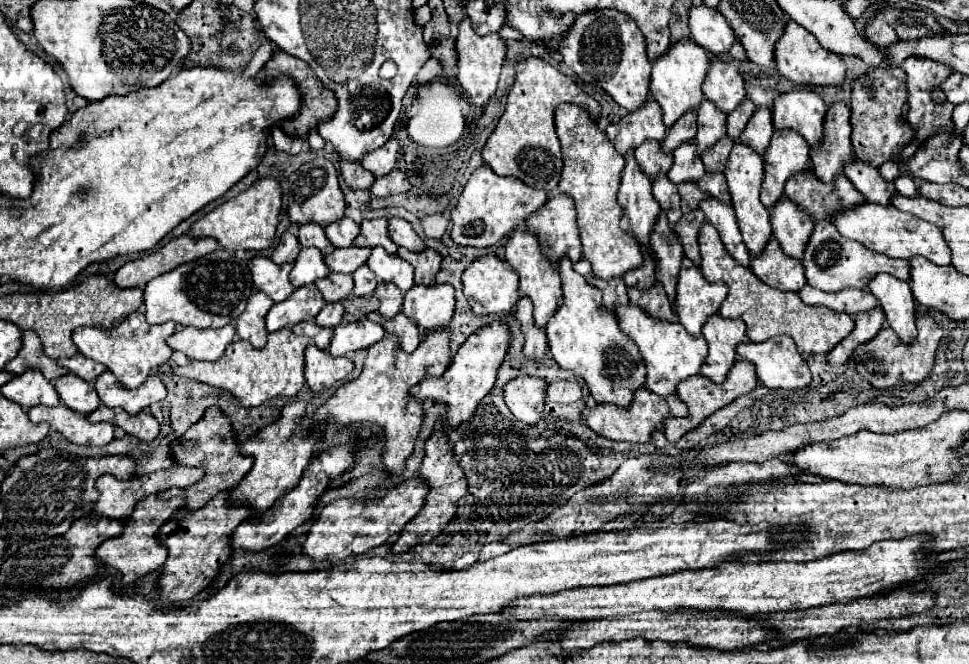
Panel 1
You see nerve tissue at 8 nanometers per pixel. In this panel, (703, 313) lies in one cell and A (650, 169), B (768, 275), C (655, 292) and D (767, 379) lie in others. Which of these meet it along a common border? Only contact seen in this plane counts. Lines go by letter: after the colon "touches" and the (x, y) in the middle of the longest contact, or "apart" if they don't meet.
A: apart
B: apart
C: touches (674, 312)
D: apart

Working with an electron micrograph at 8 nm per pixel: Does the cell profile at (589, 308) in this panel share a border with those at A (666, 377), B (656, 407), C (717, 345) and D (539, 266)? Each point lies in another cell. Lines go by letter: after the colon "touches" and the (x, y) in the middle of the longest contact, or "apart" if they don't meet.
A: touches (634, 343)
B: touches (619, 406)
C: apart
D: touches (562, 297)

